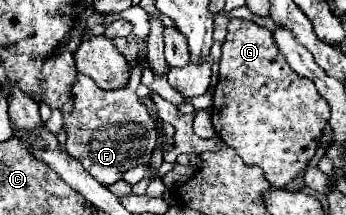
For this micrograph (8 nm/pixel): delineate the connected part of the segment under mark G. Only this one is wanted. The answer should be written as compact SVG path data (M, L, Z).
M235 18L229 22L227 38L223 42L223 54L219 58L219 82L213 92L211 116L219 138L235 148L245 164L259 166L271 186L283 188L295 176L305 172L307 162L320 146L323 128L329 122L329 104L317 92L311 80L297 76L297 72L293 72L289 64L285 64L285 56L281 56L271 30L255 22Z

